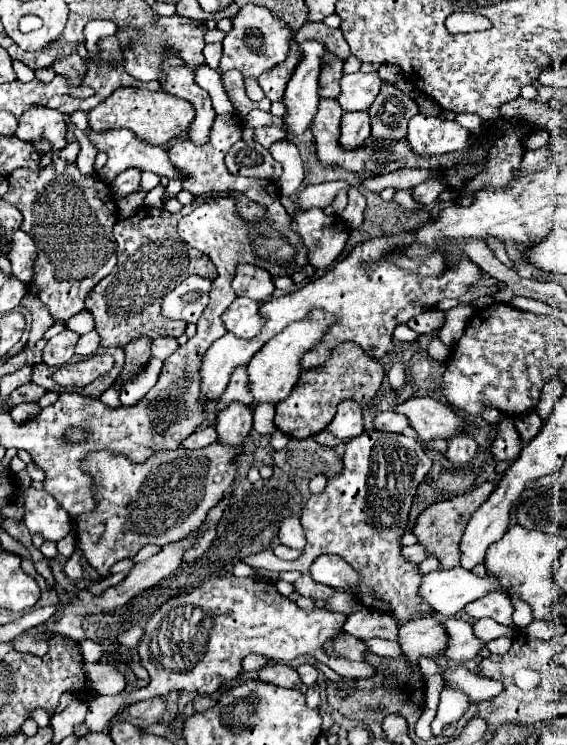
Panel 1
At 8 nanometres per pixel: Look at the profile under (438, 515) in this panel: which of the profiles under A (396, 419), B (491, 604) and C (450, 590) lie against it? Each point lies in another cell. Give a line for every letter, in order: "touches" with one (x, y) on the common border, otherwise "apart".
A: apart
B: apart
C: touches (450, 568)

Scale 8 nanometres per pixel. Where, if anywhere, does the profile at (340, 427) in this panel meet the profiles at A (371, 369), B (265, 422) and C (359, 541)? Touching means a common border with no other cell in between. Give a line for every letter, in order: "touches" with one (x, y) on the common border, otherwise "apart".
A: touches (338, 405)
B: apart
C: touches (354, 437)

